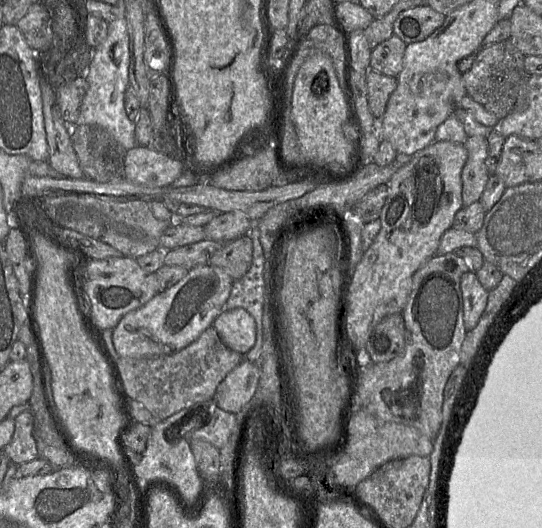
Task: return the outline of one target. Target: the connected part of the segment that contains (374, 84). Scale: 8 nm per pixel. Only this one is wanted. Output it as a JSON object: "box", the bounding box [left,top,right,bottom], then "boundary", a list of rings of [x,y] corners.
{"box":[366,69,397,121],"boundary":[[[368,69],[366,86],[369,109],[374,118],[379,121],[384,115],[390,95],[397,87],[397,77],[386,76]]]}

